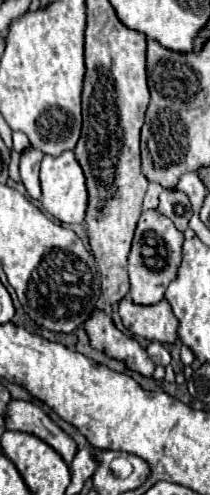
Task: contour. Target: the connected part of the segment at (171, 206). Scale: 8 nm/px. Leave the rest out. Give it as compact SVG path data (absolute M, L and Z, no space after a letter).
M164 189L160 193L160 205L158 211L168 217L178 231L186 231L188 229L188 221L192 217L192 207L188 197L182 191L172 191L172 189Z

